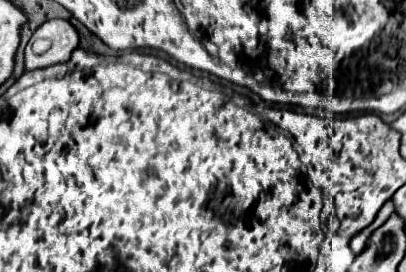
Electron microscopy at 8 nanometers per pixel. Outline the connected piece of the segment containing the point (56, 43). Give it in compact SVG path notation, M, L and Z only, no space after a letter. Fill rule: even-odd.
M51 19L43 23L31 37L25 49L25 69L41 69L55 63L67 63L71 53L79 45L77 29L65 19ZM37 39L49 39L51 47L45 53L33 53L33 43Z

